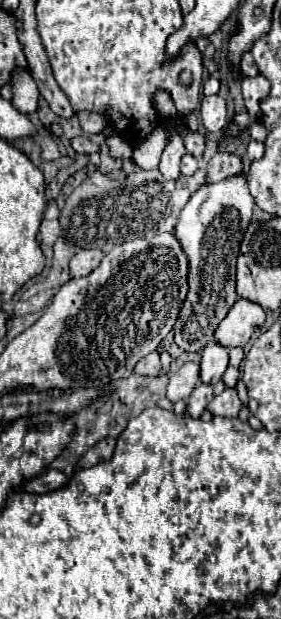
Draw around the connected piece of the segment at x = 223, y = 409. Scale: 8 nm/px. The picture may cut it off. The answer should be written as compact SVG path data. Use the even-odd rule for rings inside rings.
M226 388L222 394L214 396L214 400L208 404L208 412L214 416L228 416L228 418L236 418L240 412L242 402L238 400L238 394L234 388Z

